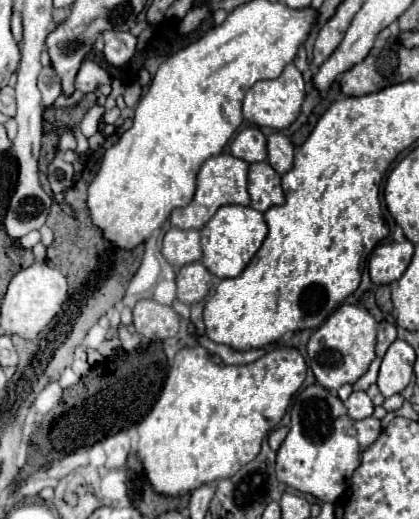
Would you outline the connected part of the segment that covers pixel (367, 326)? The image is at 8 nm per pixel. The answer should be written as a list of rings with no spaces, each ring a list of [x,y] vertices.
[[[342,304],[308,340],[308,364],[316,376],[316,382],[326,390],[338,390],[342,384],[354,384],[376,358],[376,320],[366,308]]]

